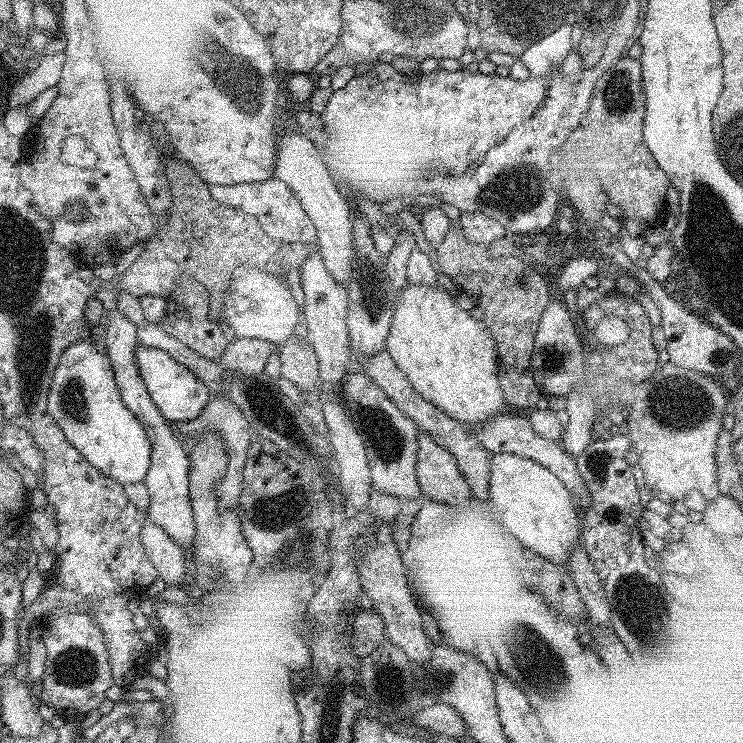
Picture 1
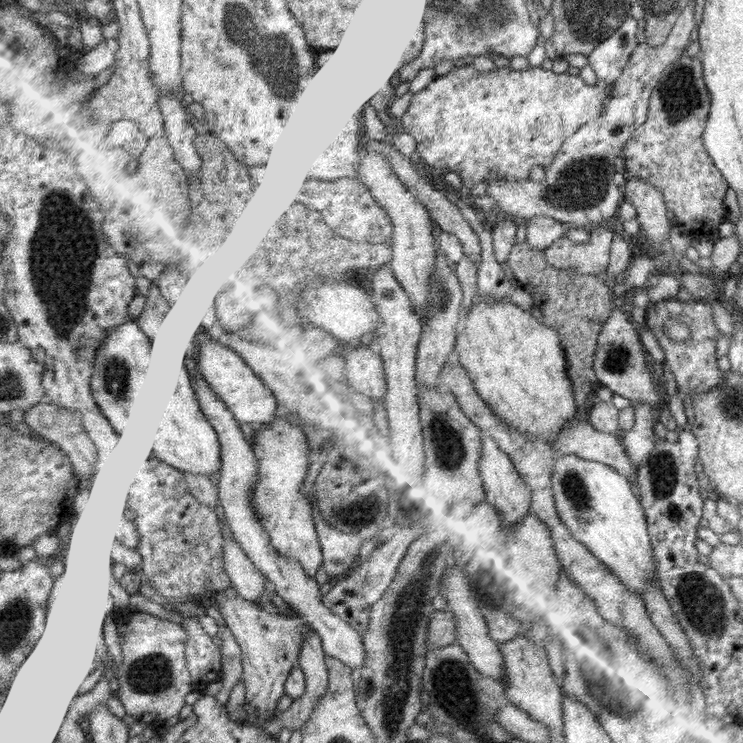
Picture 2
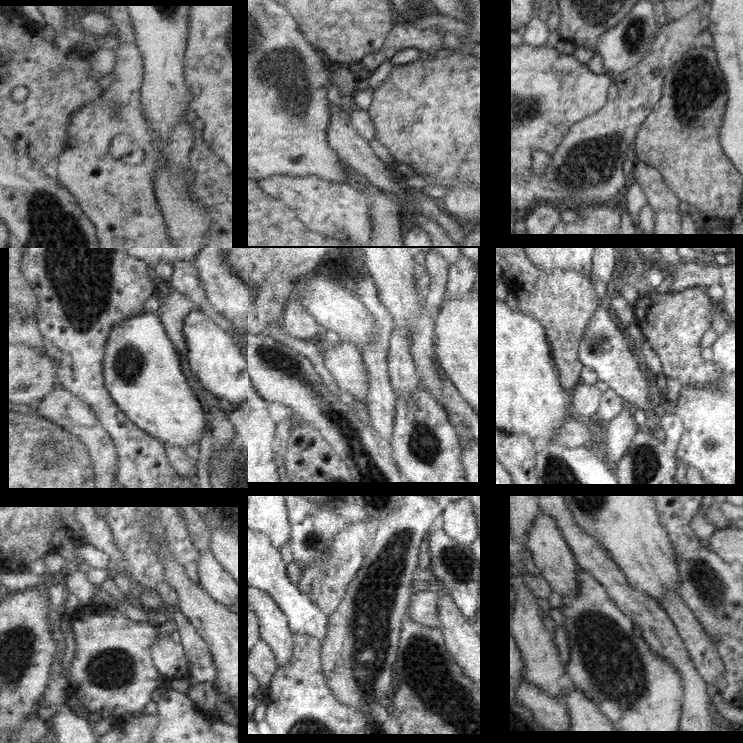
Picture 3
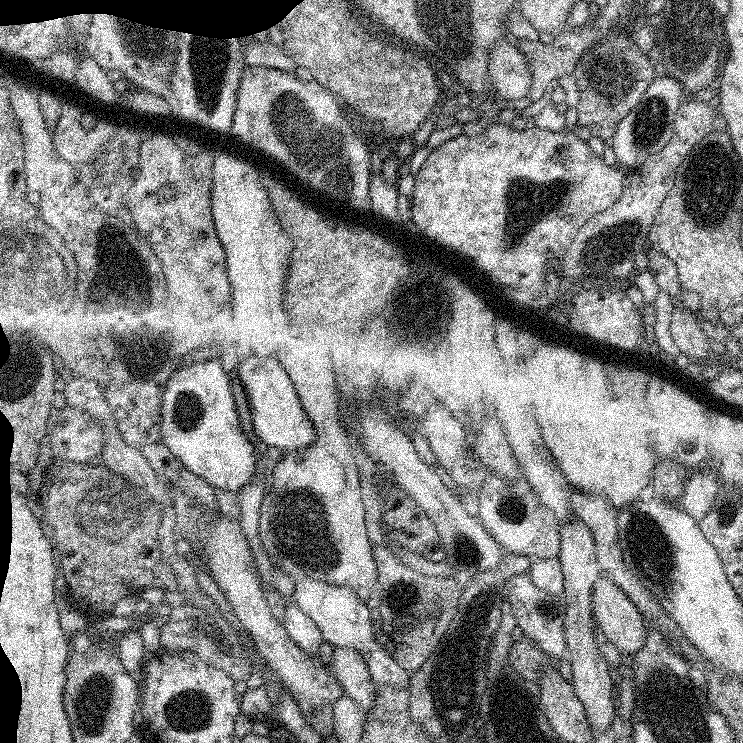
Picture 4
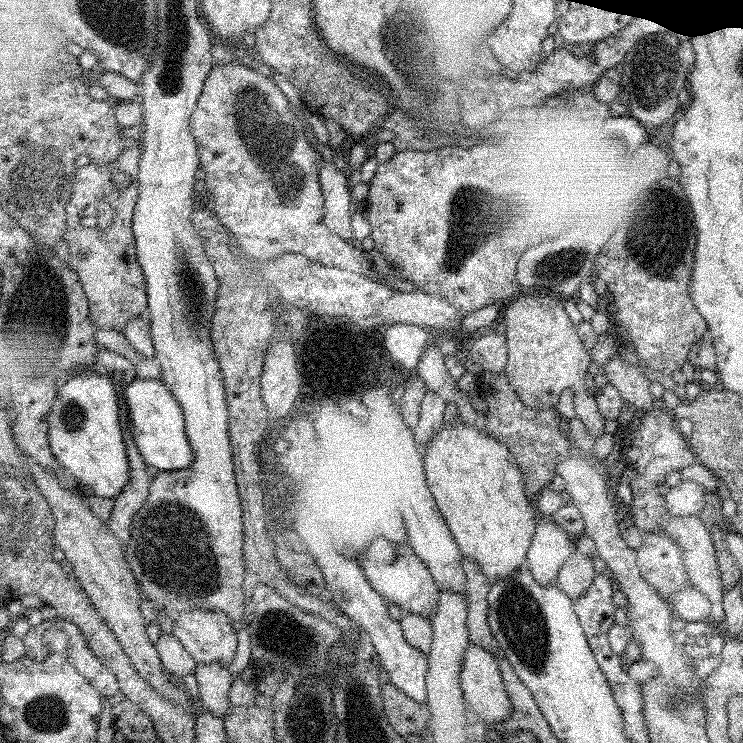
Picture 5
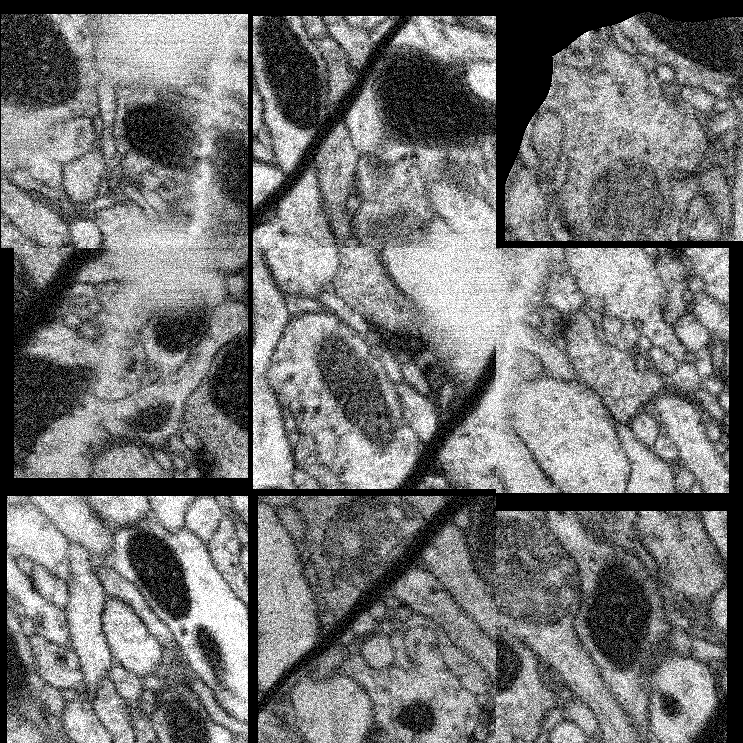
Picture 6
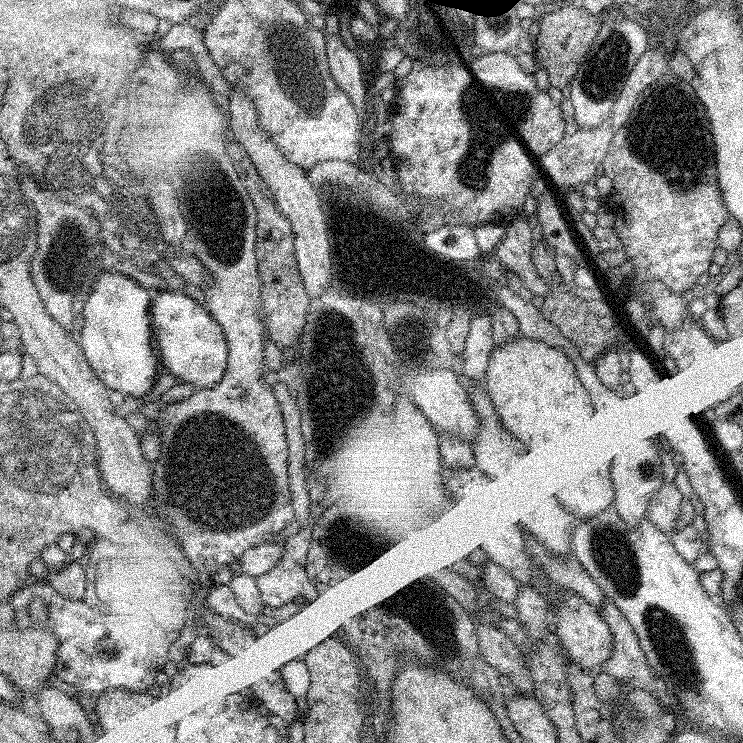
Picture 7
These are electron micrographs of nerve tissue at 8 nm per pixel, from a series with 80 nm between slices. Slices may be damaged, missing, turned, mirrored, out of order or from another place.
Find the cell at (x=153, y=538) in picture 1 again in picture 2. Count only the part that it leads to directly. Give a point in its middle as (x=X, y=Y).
(x=246, y=580)

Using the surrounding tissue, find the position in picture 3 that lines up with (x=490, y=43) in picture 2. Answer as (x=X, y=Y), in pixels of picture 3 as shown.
(x=456, y=35)

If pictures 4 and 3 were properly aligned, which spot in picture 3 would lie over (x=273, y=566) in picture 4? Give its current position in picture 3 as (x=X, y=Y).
(x=193, y=528)

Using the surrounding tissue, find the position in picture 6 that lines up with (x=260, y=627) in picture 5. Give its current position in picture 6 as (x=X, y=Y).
(x=124, y=129)

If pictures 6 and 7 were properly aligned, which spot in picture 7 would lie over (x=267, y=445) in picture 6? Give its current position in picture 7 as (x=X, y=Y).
(x=203, y=114)

